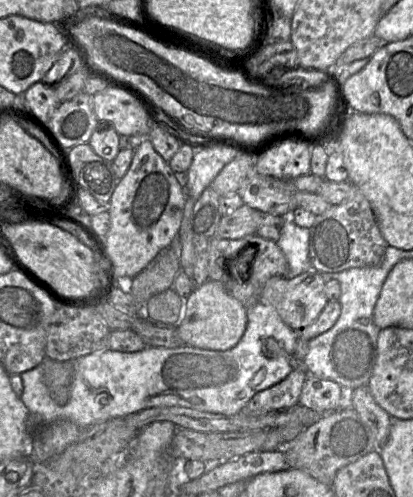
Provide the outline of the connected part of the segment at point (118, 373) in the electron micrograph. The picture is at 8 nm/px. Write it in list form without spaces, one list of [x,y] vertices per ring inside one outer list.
[[[260,302],[248,306],[247,326],[240,341],[226,351],[214,351],[191,346],[177,348],[146,347],[140,352],[119,352],[105,349],[101,352],[74,359],[73,381],[70,399],[66,405],[58,405],[51,398],[44,382],[42,365],[20,374],[24,390],[21,401],[30,414],[42,417],[46,425],[58,421],[71,421],[81,428],[87,428],[114,418],[124,418],[145,409],[180,406],[198,411],[231,416],[241,411],[258,392],[265,390],[283,379],[293,370],[288,358],[267,358],[263,354],[263,338],[274,338],[288,355],[297,348],[297,331],[287,326],[273,306]]]

